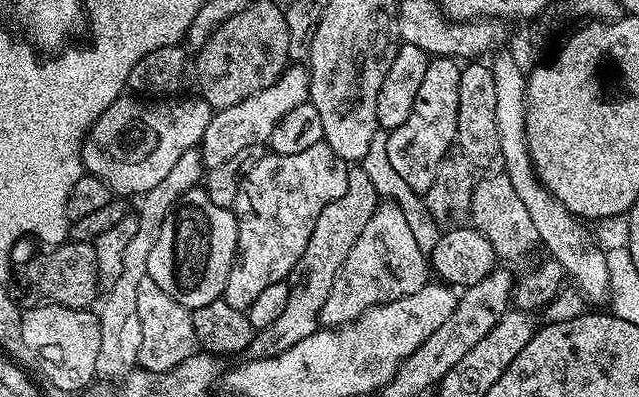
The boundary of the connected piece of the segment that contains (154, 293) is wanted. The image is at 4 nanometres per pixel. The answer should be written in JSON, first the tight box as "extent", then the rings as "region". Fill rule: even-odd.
{"extent":[137,277,199,373],"region":[[[150,277],[139,283],[139,323],[143,334],[143,343],[139,343],[137,363],[148,373],[170,373],[179,363],[183,363],[199,346],[195,339],[195,327],[191,327],[191,312],[184,309],[167,291],[159,287]]]}

